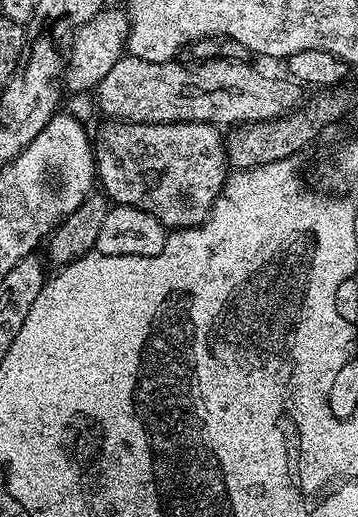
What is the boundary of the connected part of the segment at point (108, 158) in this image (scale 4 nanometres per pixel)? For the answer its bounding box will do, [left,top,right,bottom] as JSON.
[94,121,230,229]

